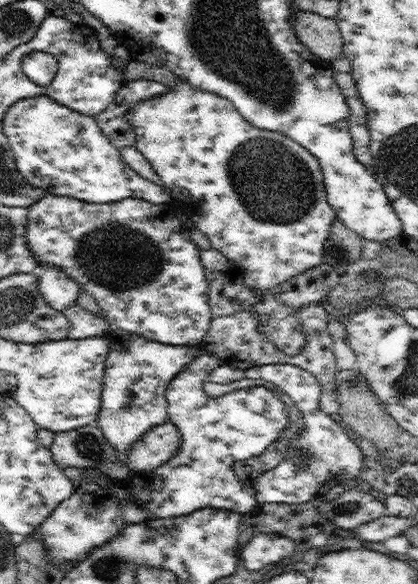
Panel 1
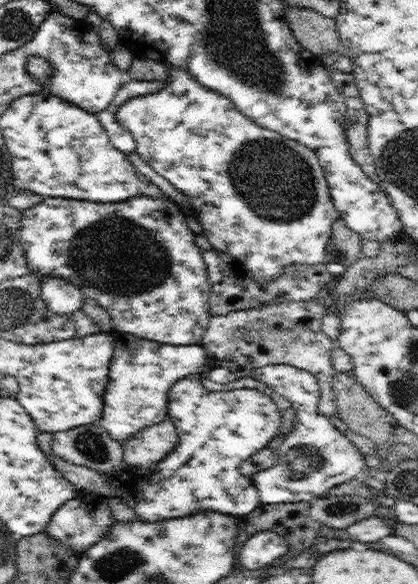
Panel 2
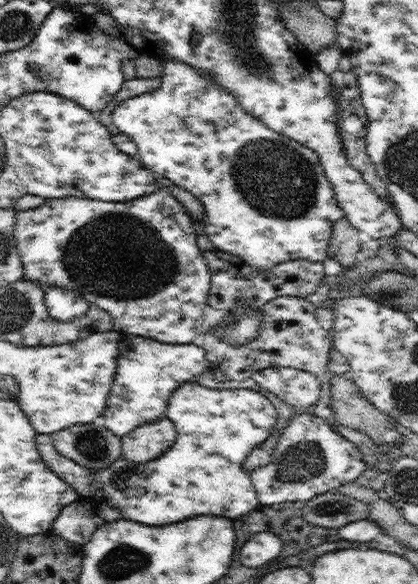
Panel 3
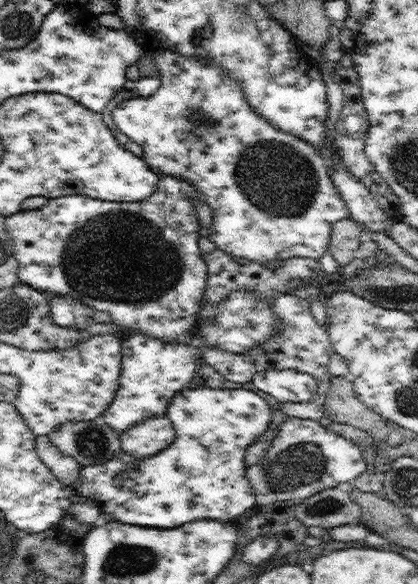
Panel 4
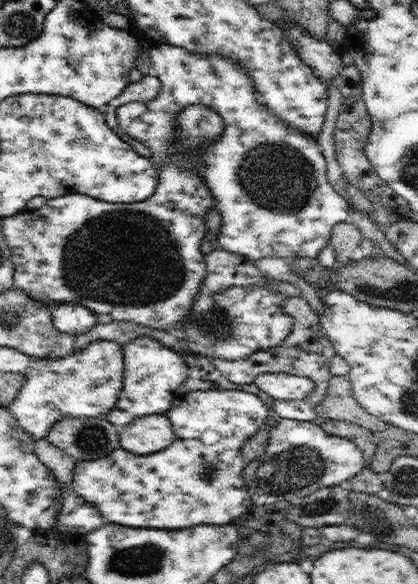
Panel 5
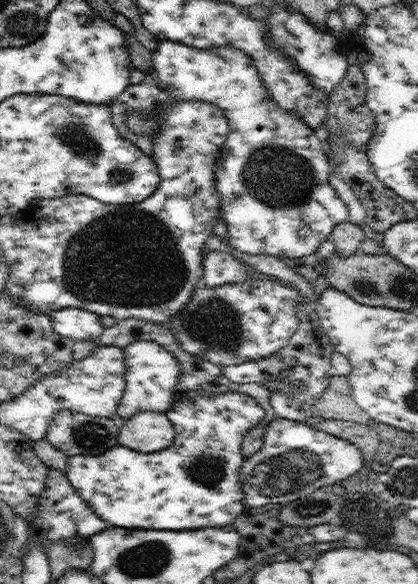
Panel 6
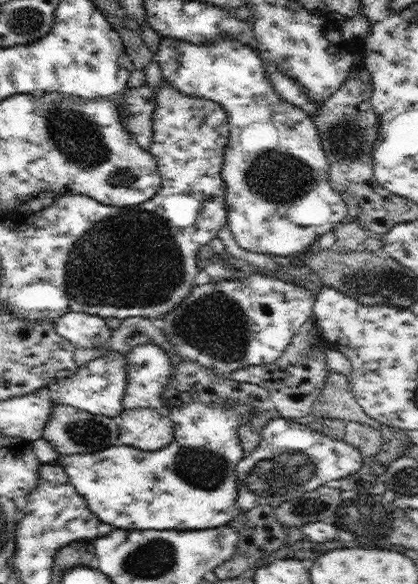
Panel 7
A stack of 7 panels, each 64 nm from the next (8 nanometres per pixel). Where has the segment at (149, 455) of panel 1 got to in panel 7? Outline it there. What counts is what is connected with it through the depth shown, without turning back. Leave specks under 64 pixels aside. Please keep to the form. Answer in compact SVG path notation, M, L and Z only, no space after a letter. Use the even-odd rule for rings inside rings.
M135 408L121 412L119 444L140 450L157 451L174 438L172 417L166 410Z

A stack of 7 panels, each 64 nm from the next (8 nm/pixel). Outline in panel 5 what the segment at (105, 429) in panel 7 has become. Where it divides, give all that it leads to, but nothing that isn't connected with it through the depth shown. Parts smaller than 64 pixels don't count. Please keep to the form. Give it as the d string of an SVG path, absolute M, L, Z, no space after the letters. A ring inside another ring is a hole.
M68 416L52 426L47 439L76 460L98 460L120 447L118 431L106 417Z

